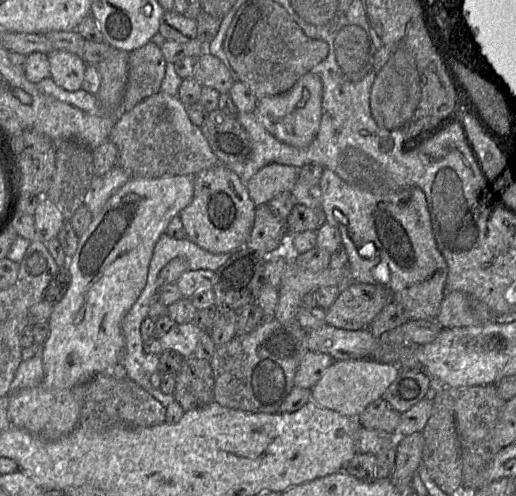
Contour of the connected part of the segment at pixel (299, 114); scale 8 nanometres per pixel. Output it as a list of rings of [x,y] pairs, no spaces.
[[[307,72],[287,92],[268,96],[258,101],[256,116],[265,129],[288,145],[303,148],[316,137],[322,114],[322,83],[320,78]]]

